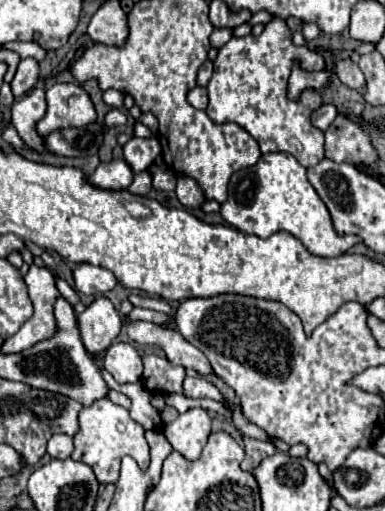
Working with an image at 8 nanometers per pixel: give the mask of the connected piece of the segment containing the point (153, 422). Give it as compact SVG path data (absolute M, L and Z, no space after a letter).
M100 366L100 372L105 380L106 384L110 389L117 390L119 392L123 392L123 394L127 394L129 398L131 398L131 408L129 408L129 412L131 412L131 418L135 420L135 422L139 422L143 428L161 428L161 416L159 416L159 412L151 406L151 402L149 402L149 390L145 390L145 386L141 384L141 382L135 382L135 384L119 384L115 381L113 376L107 372L104 367Z

